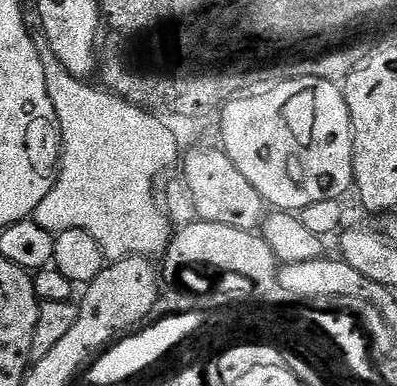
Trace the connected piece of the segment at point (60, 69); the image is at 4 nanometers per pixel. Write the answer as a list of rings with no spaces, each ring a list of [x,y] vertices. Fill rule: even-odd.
[[[48,45],[40,48],[41,60],[45,66],[45,76],[47,77],[47,93],[51,97],[51,105],[55,105],[55,113],[57,114],[57,126],[61,129],[61,166],[57,173],[57,180],[51,189],[51,193],[47,193],[47,197],[43,197],[43,201],[39,205],[39,209],[31,216],[34,223],[38,223],[43,229],[60,233],[62,231],[70,231],[71,229],[83,229],[87,233],[91,233],[91,237],[95,237],[95,241],[99,241],[99,245],[103,249],[106,260],[126,259],[132,255],[144,255],[146,257],[164,256],[168,249],[171,236],[171,222],[163,206],[162,200],[157,200],[157,195],[153,192],[153,182],[172,165],[178,162],[179,151],[177,155],[177,135],[164,123],[164,118],[158,117],[154,112],[137,107],[135,104],[121,99],[108,90],[102,89],[100,86],[94,85],[92,82],[84,79],[77,79],[75,76],[61,64],[53,55]]]

